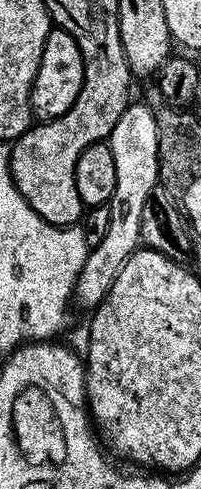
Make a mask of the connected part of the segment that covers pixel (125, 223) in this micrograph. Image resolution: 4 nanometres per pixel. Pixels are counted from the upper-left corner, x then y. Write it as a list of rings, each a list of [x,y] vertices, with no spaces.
[[[146,103],[128,104],[127,110],[117,119],[117,127],[113,127],[109,138],[113,151],[113,163],[117,163],[117,187],[110,199],[109,231],[105,231],[105,239],[101,243],[90,246],[85,263],[77,275],[77,283],[73,294],[76,302],[94,310],[103,302],[103,296],[113,287],[121,267],[140,248],[141,211],[145,207],[145,199],[155,186],[159,184],[159,136],[155,116]]]

